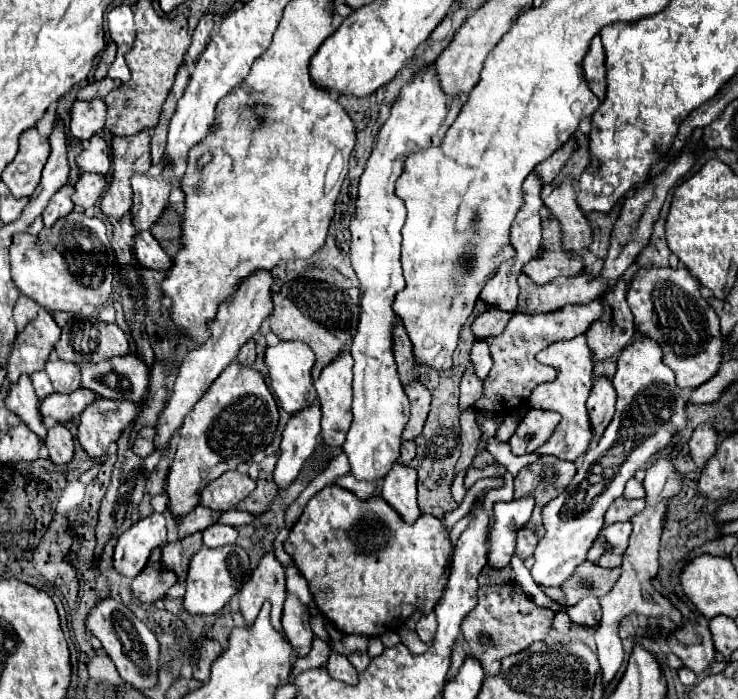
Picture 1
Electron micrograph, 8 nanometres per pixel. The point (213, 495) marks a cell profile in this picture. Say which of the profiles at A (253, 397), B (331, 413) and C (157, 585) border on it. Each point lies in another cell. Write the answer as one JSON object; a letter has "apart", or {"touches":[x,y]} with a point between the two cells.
{"A":{"touches":[211,481]},"B":"apart","C":"apart"}

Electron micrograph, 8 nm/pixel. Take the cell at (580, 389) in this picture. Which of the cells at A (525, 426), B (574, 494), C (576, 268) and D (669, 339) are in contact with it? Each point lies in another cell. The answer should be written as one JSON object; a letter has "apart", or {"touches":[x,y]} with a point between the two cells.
{"A":{"touches":[554,428]},"B":{"touches":[585,451]},"C":"apart","D":"apart"}

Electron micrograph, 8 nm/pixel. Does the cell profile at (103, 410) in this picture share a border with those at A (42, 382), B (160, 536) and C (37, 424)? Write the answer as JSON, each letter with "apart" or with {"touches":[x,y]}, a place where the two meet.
{"A":"apart","B":"apart","C":"apart"}

